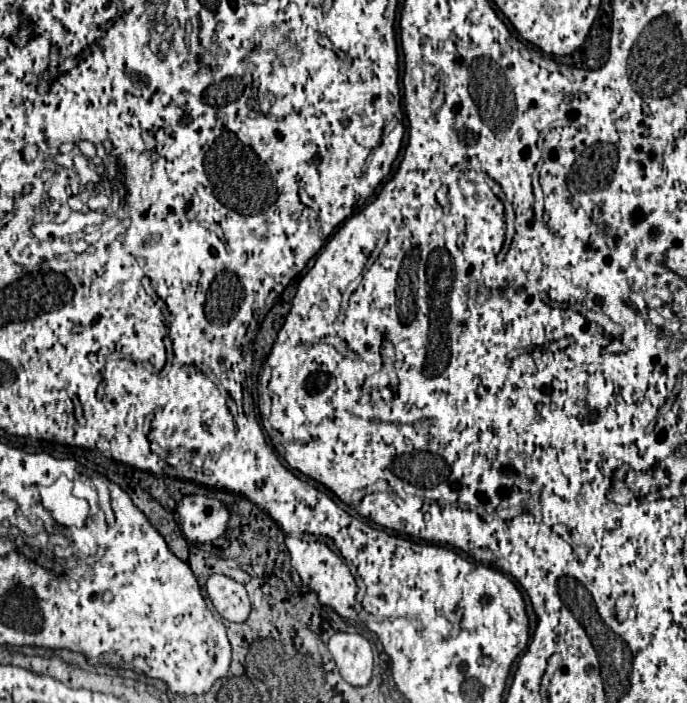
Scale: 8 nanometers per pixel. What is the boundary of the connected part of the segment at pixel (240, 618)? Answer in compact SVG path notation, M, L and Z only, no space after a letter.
M211 575L205 587L215 611L223 619L243 623L249 617L249 597L241 583L225 575Z

